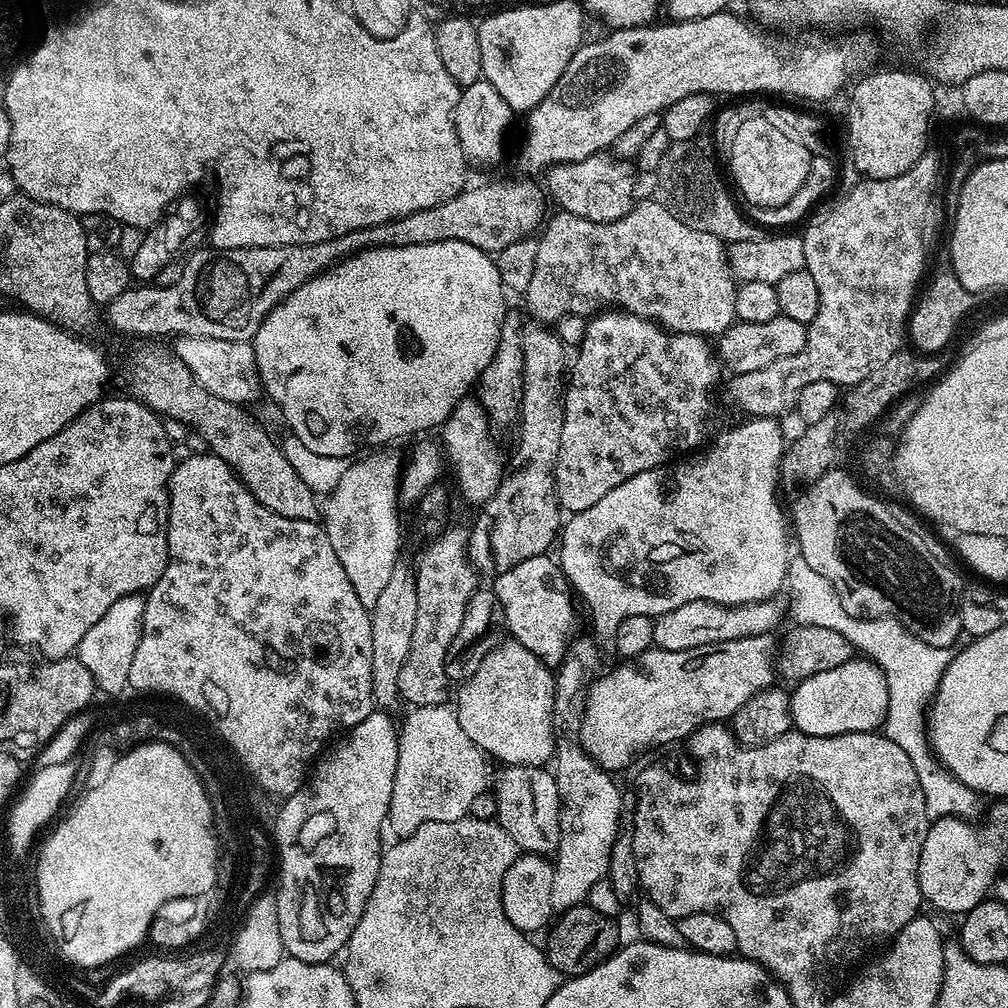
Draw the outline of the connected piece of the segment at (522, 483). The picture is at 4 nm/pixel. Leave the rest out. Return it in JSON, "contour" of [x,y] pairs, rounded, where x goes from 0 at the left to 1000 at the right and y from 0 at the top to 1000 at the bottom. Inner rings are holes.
{"contour":[[[526,319],[519,327],[519,387],[514,414],[516,438],[512,440],[512,465],[501,471],[492,484],[492,488],[484,499],[475,505],[476,517],[466,524],[464,533],[464,554],[473,568],[488,567],[495,569],[514,562],[514,558],[522,558],[522,554],[539,552],[544,543],[551,541],[554,529],[558,524],[558,505],[556,495],[552,492],[552,455],[558,435],[558,423],[562,416],[560,411],[560,386],[562,384],[561,340],[543,322]]]}

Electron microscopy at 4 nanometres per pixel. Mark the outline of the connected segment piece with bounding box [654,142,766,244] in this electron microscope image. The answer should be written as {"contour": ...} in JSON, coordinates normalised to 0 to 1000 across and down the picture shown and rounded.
{"contour":[[[687,141],[664,142],[655,166],[649,172],[650,201],[665,208],[665,212],[669,212],[673,220],[681,220],[681,224],[686,224],[688,228],[700,228],[700,232],[708,232],[722,242],[744,240],[759,234],[759,227],[755,223],[747,220],[739,211],[738,215],[730,207],[730,202],[726,199],[727,191],[720,179],[718,184],[709,161],[690,145]]]}

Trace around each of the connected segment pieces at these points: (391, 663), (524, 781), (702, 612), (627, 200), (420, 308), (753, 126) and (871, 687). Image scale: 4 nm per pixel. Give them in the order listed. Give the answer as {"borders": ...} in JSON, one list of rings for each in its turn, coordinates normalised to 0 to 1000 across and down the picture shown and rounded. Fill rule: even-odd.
{"borders":[[[[394,562],[387,577],[379,585],[375,597],[367,604],[369,613],[369,692],[377,704],[389,704],[398,697],[395,669],[407,649],[407,633],[411,633],[411,616],[415,613],[415,585],[408,563]]],[[[505,758],[495,764],[496,771],[490,774],[494,816],[502,823],[502,827],[506,827],[506,831],[510,831],[517,846],[551,846],[556,834],[556,789],[551,769],[540,760],[527,762]]],[[[773,594],[752,595],[749,599],[709,599],[693,595],[681,597],[673,605],[665,605],[659,611],[649,615],[648,640],[666,647],[680,647],[686,643],[696,643],[700,639],[715,639],[721,635],[735,635],[737,631],[756,631],[765,628],[766,622],[780,611],[780,603],[773,599]]],[[[591,152],[573,162],[549,164],[543,170],[542,190],[557,209],[585,216],[589,220],[611,219],[629,204],[629,169],[624,160],[618,160],[604,152]],[[578,187],[583,189],[576,192]]],[[[443,238],[442,240],[427,240],[419,244],[395,244],[390,246],[365,246],[361,250],[355,250],[352,254],[344,254],[341,258],[336,259],[329,266],[324,266],[322,270],[316,270],[312,276],[308,276],[300,284],[296,284],[296,288],[289,290],[279,302],[272,308],[268,308],[268,312],[256,323],[252,334],[252,348],[254,351],[254,365],[258,368],[258,379],[264,393],[267,393],[272,400],[278,404],[278,409],[282,412],[282,417],[286,420],[285,428],[291,433],[295,433],[300,438],[300,442],[304,442],[308,446],[312,446],[312,450],[323,450],[324,452],[343,452],[348,453],[349,448],[356,446],[360,440],[377,440],[373,442],[381,442],[384,437],[397,437],[400,433],[409,433],[412,429],[421,429],[424,425],[436,426],[440,418],[444,416],[446,410],[452,405],[452,401],[461,396],[465,392],[466,386],[475,378],[476,370],[482,367],[486,357],[490,355],[491,345],[494,343],[496,318],[500,314],[502,302],[500,302],[499,294],[502,294],[502,287],[496,281],[496,273],[492,267],[491,257],[485,251],[474,248],[470,244],[466,244],[457,238]]],[[[743,114],[736,123],[736,129],[732,129],[732,133],[728,133],[728,141],[726,146],[721,148],[722,163],[726,166],[725,182],[730,182],[729,189],[739,194],[743,198],[746,206],[771,206],[780,201],[784,196],[788,196],[788,192],[792,192],[792,188],[796,185],[796,181],[800,181],[800,173],[804,173],[804,165],[806,164],[806,152],[800,149],[800,145],[796,145],[796,141],[792,141],[787,135],[783,135],[777,126],[773,127],[770,123],[765,123],[762,119],[757,119],[754,115]]],[[[846,653],[827,665],[808,669],[785,684],[786,717],[800,730],[834,730],[844,726],[867,726],[876,719],[881,703],[877,664],[860,653]]]]}

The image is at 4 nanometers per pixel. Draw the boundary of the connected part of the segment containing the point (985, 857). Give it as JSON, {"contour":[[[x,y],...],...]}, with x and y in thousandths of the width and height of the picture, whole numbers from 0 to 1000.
{"contour":[[[938,810],[922,820],[915,839],[911,875],[913,888],[933,905],[959,907],[985,884],[992,861],[992,845],[984,833],[971,829],[956,812]]]}

